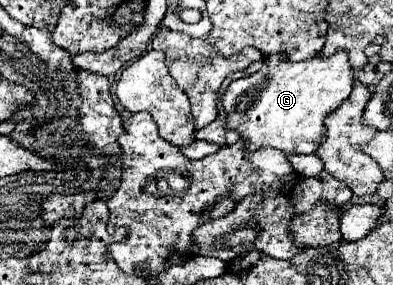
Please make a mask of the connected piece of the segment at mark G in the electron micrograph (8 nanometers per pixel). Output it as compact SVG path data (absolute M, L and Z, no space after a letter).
M345 53L327 59L313 57L299 63L281 61L277 55L265 57L263 67L257 73L231 81L223 93L221 105L227 113L225 127L245 141L245 151L249 153L263 147L275 147L287 155L315 153L325 141L325 115L349 97L353 81L353 69L349 67Z

